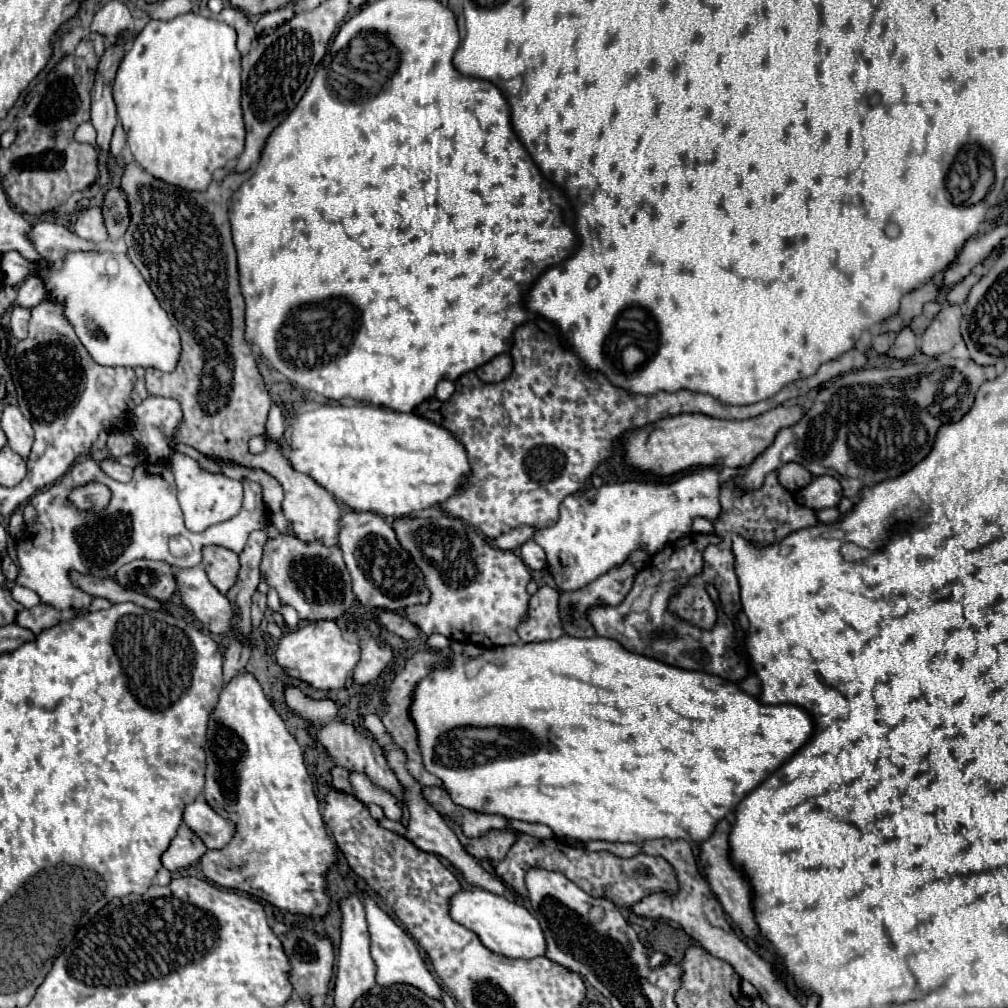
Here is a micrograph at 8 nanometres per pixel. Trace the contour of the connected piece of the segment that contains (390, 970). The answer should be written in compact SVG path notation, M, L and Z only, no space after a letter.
M365 896L363 900L365 912L367 912L367 924L371 934L371 956L377 964L377 984L379 986L391 986L391 984L409 984L431 996L433 1000L443 1002L443 990L433 978L433 974L427 970L423 958L419 956L413 940L371 900Z

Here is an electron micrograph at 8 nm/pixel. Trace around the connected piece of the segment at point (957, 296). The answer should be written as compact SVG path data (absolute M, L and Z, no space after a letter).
M971 272L965 280L961 280L959 284L955 284L949 294L947 294L947 302L949 304L963 304L969 296L969 290L979 282L979 274L977 272Z

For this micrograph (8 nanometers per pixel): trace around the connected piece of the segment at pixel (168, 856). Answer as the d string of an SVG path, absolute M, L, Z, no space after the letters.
M183 824L177 830L177 836L169 844L169 848L163 852L161 864L169 872L177 872L179 868L187 868L193 862L197 862L205 852L207 852L205 844Z

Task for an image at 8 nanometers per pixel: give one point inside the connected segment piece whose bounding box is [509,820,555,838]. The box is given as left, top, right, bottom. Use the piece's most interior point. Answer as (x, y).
(538, 830)

